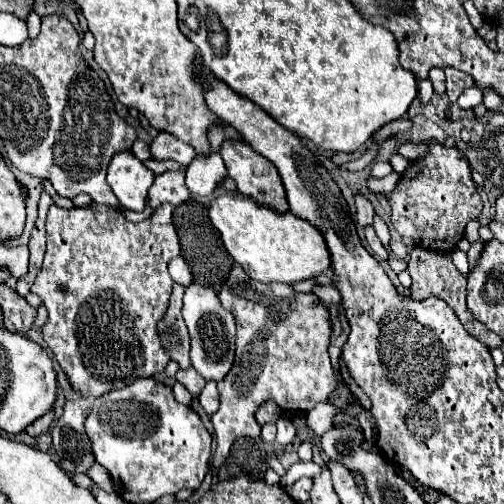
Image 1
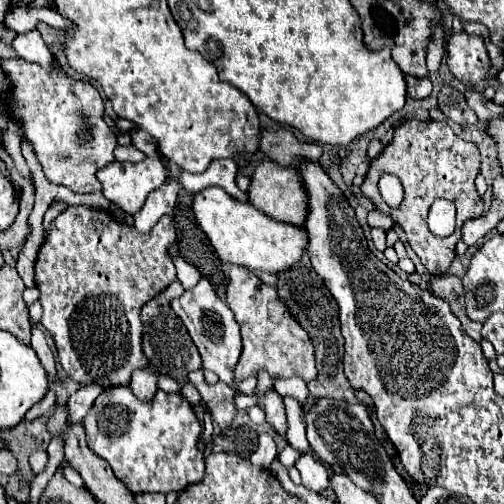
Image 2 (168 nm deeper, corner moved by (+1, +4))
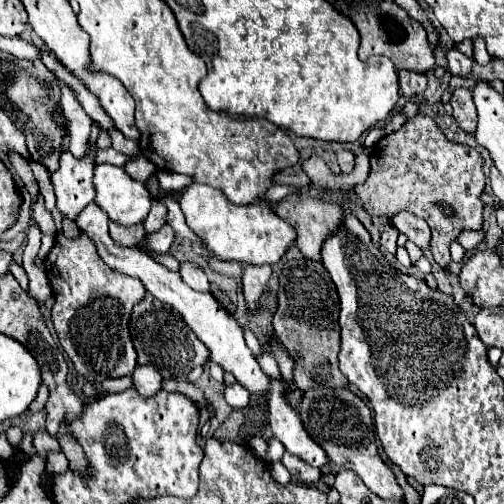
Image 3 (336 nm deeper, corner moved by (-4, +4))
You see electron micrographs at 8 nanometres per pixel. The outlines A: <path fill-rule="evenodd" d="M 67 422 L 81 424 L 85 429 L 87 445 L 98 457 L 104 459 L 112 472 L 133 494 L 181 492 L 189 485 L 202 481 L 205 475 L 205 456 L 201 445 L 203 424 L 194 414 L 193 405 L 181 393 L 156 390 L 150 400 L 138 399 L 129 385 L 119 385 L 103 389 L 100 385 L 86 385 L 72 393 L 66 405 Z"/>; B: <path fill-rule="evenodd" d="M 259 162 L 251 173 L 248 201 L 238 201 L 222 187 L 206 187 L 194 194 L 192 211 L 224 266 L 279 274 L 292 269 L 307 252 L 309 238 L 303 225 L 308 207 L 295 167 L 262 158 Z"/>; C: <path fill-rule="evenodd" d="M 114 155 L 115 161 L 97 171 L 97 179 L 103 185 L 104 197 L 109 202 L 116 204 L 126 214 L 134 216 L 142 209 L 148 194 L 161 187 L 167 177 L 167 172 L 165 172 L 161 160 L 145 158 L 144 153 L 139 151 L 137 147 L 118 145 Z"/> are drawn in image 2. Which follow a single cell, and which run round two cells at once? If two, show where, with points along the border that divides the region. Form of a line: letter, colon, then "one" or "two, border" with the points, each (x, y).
A: two, border (103, 389), (95, 397), (81, 424)
B: two, border (247, 201), (267, 216), (302, 226)
C: two, border (145, 158), (137, 162), (115, 160)

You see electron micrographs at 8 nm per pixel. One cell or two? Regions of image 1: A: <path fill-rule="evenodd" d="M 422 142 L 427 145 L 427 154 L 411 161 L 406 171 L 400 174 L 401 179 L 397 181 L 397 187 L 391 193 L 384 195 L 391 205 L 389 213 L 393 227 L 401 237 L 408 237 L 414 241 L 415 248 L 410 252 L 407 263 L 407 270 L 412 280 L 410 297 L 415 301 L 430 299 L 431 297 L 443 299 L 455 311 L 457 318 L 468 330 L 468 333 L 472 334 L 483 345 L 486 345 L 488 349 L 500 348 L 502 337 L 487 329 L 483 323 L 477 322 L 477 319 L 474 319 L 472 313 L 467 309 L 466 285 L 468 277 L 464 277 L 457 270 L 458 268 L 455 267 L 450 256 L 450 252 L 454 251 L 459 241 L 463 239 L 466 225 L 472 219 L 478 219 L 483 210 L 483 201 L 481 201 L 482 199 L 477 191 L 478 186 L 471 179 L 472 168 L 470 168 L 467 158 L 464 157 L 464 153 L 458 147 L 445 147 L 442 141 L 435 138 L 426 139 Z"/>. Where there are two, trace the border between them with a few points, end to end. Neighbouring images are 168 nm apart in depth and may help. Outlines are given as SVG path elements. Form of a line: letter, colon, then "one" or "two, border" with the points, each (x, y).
A: two, border (415, 246), (421, 246), (436, 252), (449, 253)

